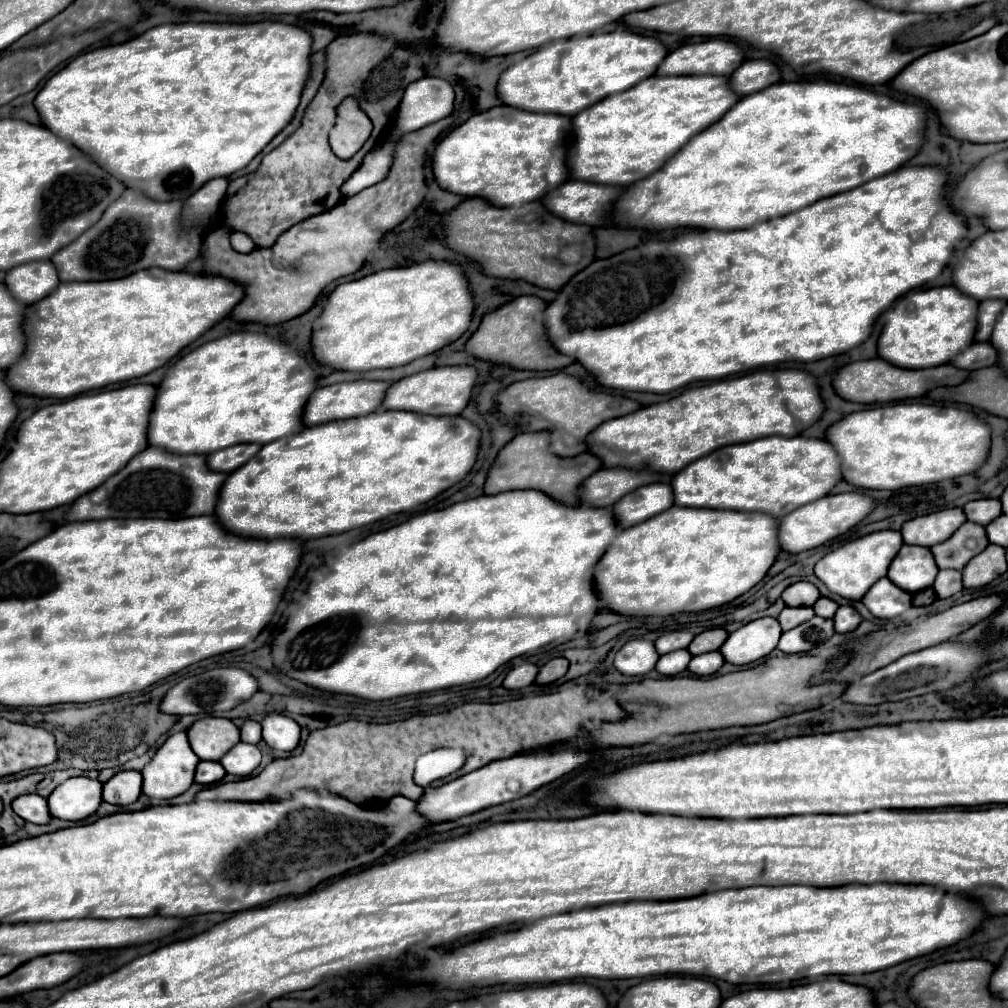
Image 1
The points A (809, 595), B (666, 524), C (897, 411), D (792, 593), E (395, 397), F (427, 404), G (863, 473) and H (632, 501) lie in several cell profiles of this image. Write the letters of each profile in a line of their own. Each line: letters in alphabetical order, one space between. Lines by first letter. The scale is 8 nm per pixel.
A D
B
C G
E F
H

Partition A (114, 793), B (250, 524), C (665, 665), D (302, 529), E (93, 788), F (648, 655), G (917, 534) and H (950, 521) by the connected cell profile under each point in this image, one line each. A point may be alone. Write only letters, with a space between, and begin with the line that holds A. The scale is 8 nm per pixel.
A
B D
C
E
F
G H

